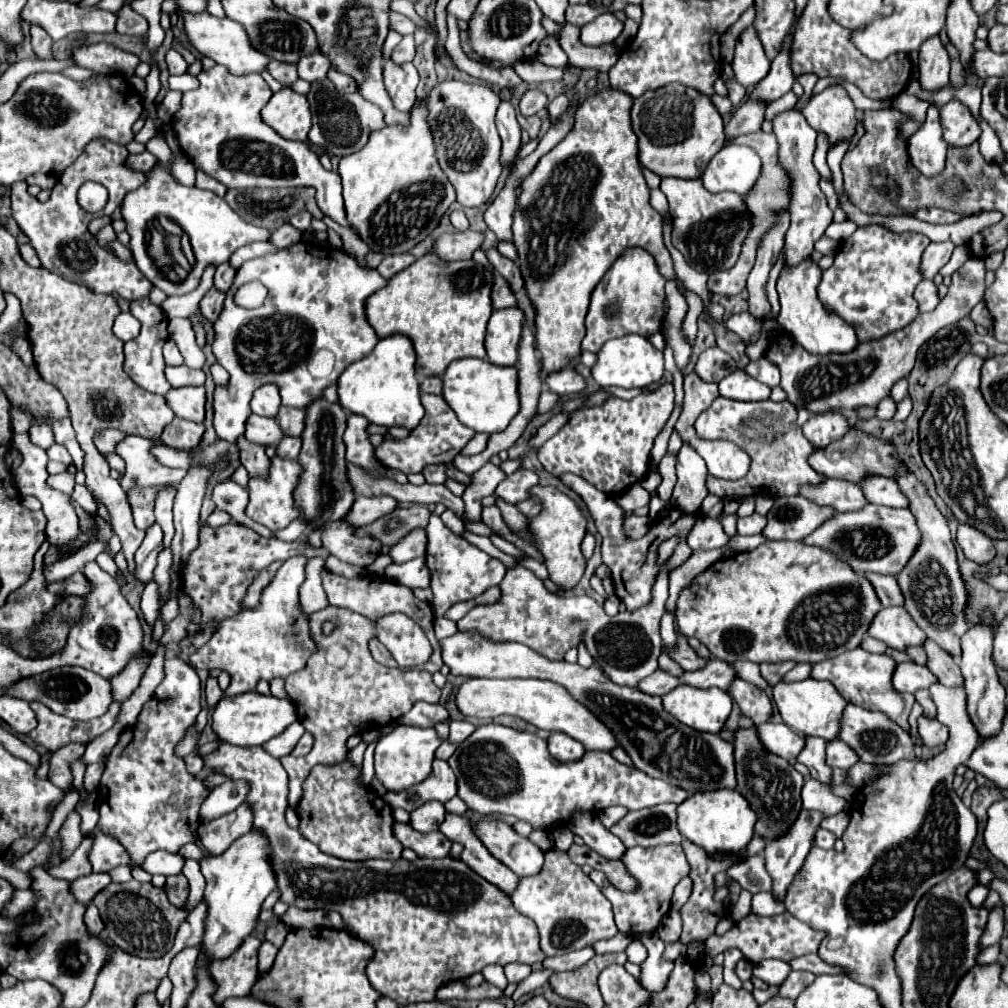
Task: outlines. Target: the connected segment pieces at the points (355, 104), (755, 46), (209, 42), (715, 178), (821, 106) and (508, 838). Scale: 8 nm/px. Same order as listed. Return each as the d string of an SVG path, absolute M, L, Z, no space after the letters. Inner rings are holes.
M330 80L314 82L312 90L308 92L308 102L312 106L312 130L308 140L314 146L326 146L328 152L336 156L348 156L360 150L374 130L382 130L386 126L384 114L378 106L364 100L358 92L354 94L338 94Z
M752 26L746 28L738 40L736 54L732 60L732 70L742 86L756 86L758 80L766 78L770 70L770 60L766 58Z
M184 12L184 24L186 24L186 32L188 32L188 38L192 42L192 46L202 54L202 56L208 56L212 58L216 64L222 64L226 66L232 74L236 76L244 76L244 74L260 74L268 68L268 62L270 58L266 54L262 54L260 50L252 48L250 40L248 40L248 34L246 30L242 28L242 24L234 22L234 20L220 20L220 18L214 18L210 16L208 12L202 12L202 14L190 14L190 12Z
M724 146L708 164L702 174L704 188L712 194L716 192L736 192L746 194L754 180L760 176L760 160L752 148L746 146Z
M830 86L810 98L802 114L818 134L824 134L830 140L832 146L850 140L856 134L858 112L846 90L840 86Z
M480 816L470 822L474 834L488 852L508 866L516 876L536 876L544 866L544 852L528 838L518 836L512 826Z

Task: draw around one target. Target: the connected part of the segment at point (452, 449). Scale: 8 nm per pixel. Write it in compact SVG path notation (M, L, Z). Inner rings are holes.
M422 394L422 406L426 410L422 422L412 430L406 440L388 440L388 450L382 450L382 464L394 470L402 470L404 474L422 472L430 464L450 464L454 456L476 436L472 428L466 428L456 416L454 410L448 408L442 396Z

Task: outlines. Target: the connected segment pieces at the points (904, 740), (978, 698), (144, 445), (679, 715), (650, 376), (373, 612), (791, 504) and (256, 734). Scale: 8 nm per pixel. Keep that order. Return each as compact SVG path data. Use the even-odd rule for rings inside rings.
M854 704L846 706L844 718L842 718L842 732L838 734L838 738L850 744L858 752L860 760L868 764L890 764L890 762L898 762L904 758L910 758L910 760L914 758L914 744L912 744L910 734L902 730L886 714L872 712L862 706L854 706Z
M984 620L982 624L972 626L962 636L962 658L960 658L960 670L964 676L964 690L968 700L968 714L970 720L978 732L980 742L986 740L986 736L994 736L998 728L1002 728L1002 720L1006 716L1006 692L1002 684L998 682L998 674L992 660L992 638L994 632L990 628L990 622Z
M126 436L116 444L116 454L126 462L126 474L120 480L124 492L130 492L130 488L152 488L168 482L180 482L186 476L184 470L160 466L150 454L152 446L154 444L150 440L140 436Z
M680 684L662 696L662 704L676 720L700 732L720 732L732 710L728 692L720 692L720 688L702 690L688 684Z
M630 334L618 340L610 340L598 352L598 360L592 366L592 376L600 386L622 386L622 388L646 388L660 382L664 374L664 354L656 350L648 338Z
M322 568L320 572L320 578L322 578L322 586L326 590L326 596L328 596L328 602L332 606L340 606L340 608L348 608L348 610L354 610L354 612L360 612L368 618L378 618L378 616L384 616L384 614L392 614L392 612L402 612L406 614L408 618L416 620L418 626L424 630L424 634L428 636L430 644L432 644L432 656L428 662L422 664L422 670L426 672L438 672L442 668L442 656L440 656L440 648L438 648L438 640L434 636L434 628L432 628L432 620L434 620L434 614L432 614L432 608L428 602L422 602L418 600L410 588L402 586L402 584L396 584L392 580L386 580L386 578L372 578L372 576L362 576L362 578L356 578L356 580L348 580L348 578L342 578L338 574L332 574L328 572L326 568Z
M782 496L776 498L768 512L768 524L762 534L768 540L804 540L834 514L834 508L820 506L804 496Z
M246 692L238 696L224 696L214 712L212 712L212 730L222 742L234 746L260 746L266 740L274 738L282 730L286 730L298 716L294 712L294 704L288 700L278 700L274 696L262 696L258 692Z

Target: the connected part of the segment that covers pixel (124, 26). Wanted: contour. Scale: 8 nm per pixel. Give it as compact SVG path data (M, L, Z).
M122 6L117 13L116 32L128 36L142 36L148 31L144 16L134 12L131 6Z

